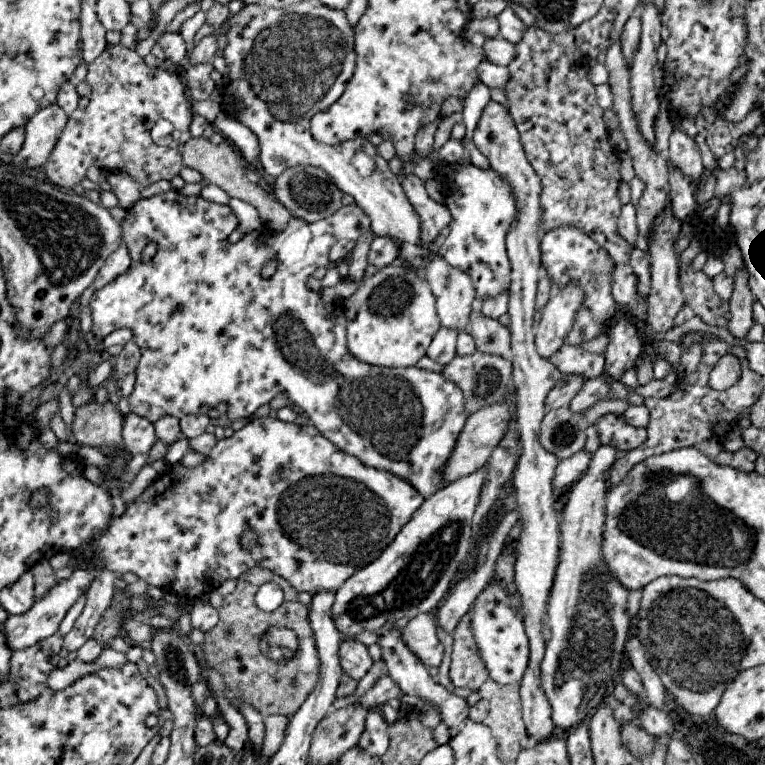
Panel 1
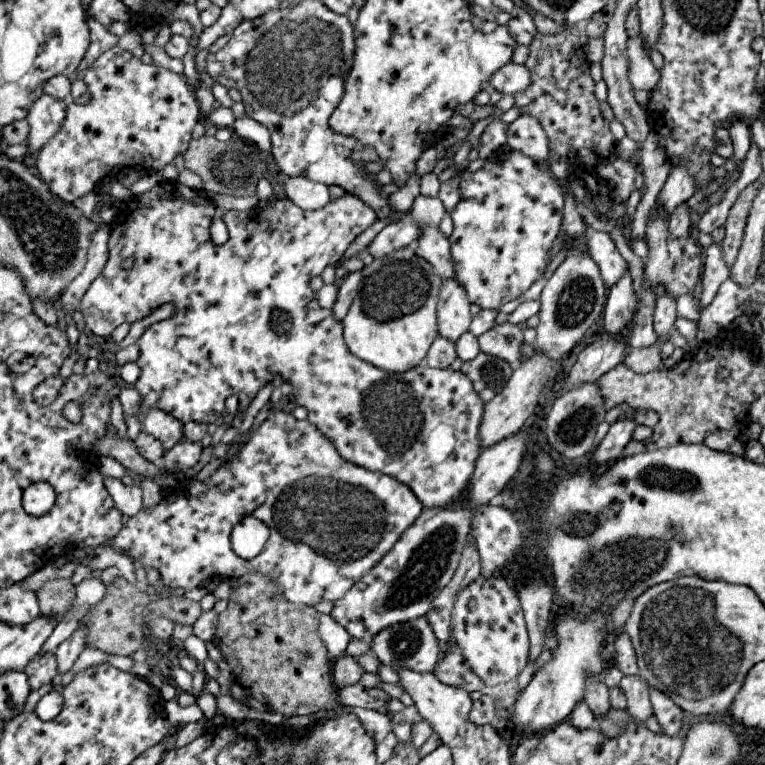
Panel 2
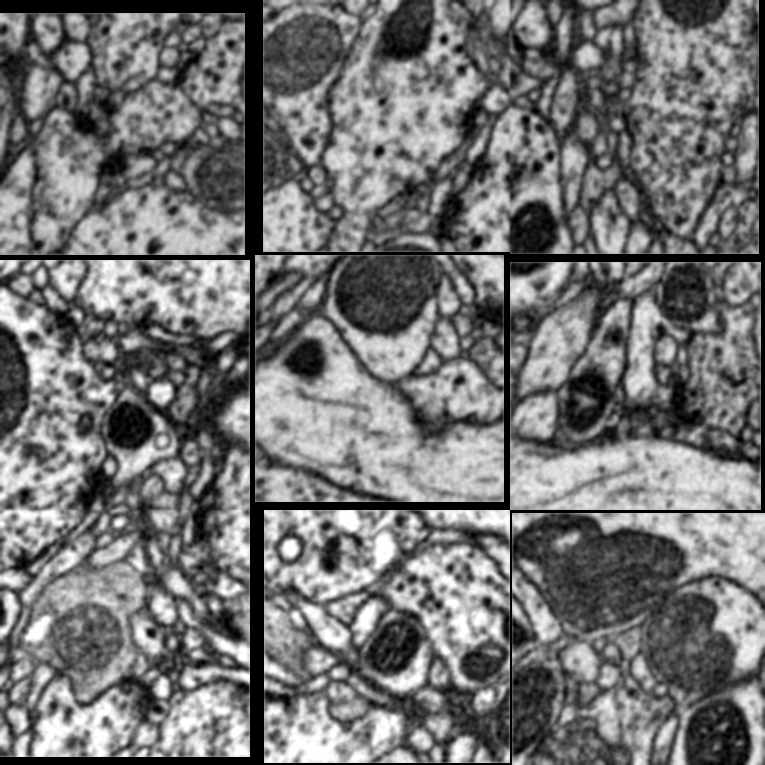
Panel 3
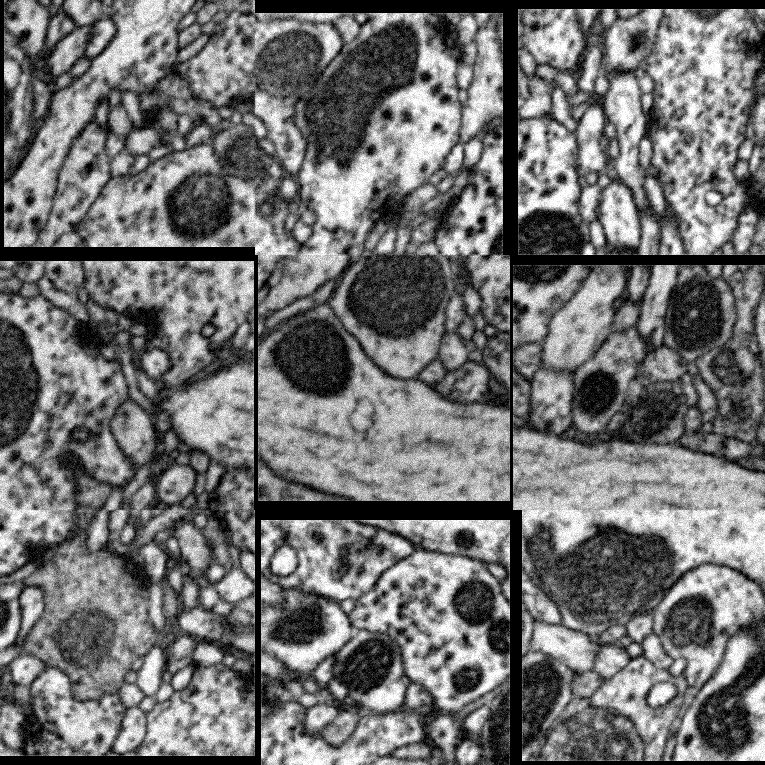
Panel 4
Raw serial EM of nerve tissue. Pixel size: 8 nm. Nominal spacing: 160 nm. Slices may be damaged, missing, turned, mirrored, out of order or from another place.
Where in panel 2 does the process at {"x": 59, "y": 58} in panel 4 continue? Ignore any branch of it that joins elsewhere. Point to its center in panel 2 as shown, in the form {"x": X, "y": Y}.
{"x": 45, "y": 117}

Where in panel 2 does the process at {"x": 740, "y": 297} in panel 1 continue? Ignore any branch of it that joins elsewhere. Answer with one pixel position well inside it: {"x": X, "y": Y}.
{"x": 743, "y": 271}

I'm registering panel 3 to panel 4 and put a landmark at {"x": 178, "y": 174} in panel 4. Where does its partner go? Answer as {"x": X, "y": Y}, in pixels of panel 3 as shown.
{"x": 164, "y": 194}

